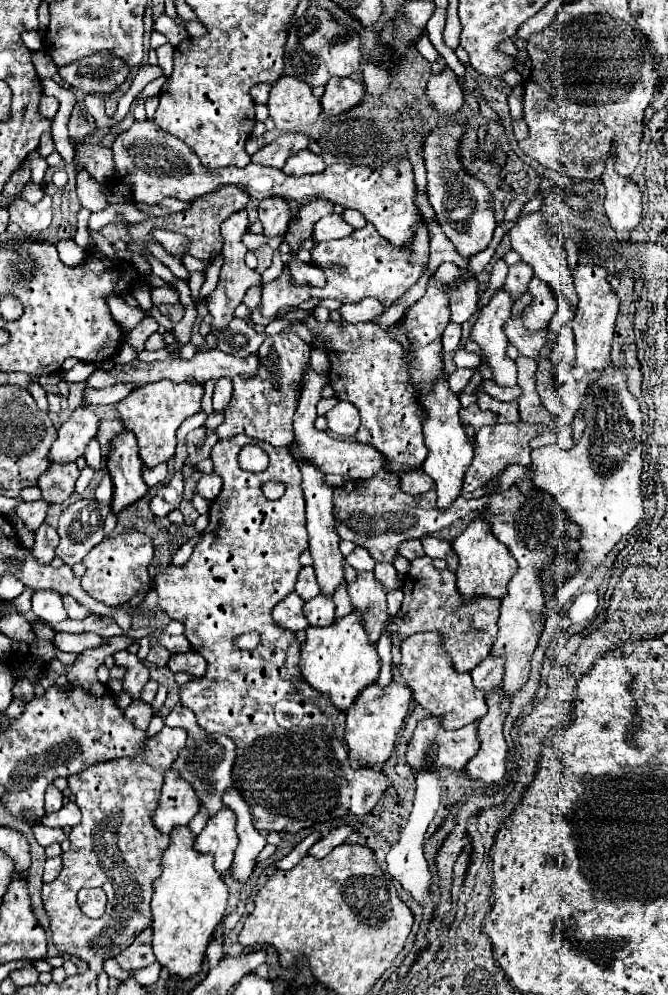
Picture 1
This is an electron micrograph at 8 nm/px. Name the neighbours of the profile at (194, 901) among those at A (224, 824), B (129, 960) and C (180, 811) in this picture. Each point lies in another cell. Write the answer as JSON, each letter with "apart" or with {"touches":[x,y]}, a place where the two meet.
{"A":{"touches":[207,854]},"B":{"touches":[151,943]},"C":{"touches":[177,827]}}

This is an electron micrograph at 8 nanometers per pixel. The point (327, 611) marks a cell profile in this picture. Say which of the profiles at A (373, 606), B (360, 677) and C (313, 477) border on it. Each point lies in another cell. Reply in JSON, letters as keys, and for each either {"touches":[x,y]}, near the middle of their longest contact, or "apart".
{"A":"apart","B":{"touches":[323,626]},"C":{"touches":[325,595]}}

